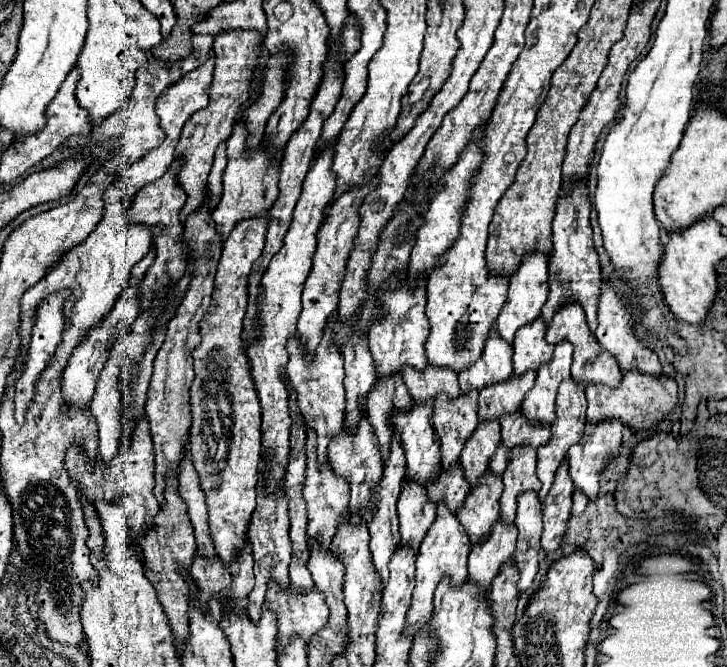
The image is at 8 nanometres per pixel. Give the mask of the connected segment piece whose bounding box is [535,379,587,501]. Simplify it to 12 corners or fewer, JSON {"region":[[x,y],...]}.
{"region":[[567,379],[555,399],[551,439],[537,449],[539,499],[549,493],[569,445],[581,439],[587,399]]}

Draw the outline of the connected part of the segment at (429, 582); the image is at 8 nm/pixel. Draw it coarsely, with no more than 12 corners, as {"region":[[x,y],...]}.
{"region":[[441,503],[421,541],[407,635],[429,623],[443,577],[467,579],[471,541]]}

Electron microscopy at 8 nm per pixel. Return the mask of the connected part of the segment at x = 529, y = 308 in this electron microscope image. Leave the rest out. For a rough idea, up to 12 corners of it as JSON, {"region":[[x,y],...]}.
{"region":[[527,253],[497,317],[513,343],[547,301],[547,255]]}

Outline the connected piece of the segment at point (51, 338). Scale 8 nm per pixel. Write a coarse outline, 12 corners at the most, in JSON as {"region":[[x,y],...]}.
{"region":[[49,295],[37,309],[23,375],[15,385],[15,419],[25,421],[35,381],[65,329],[63,301]]}

